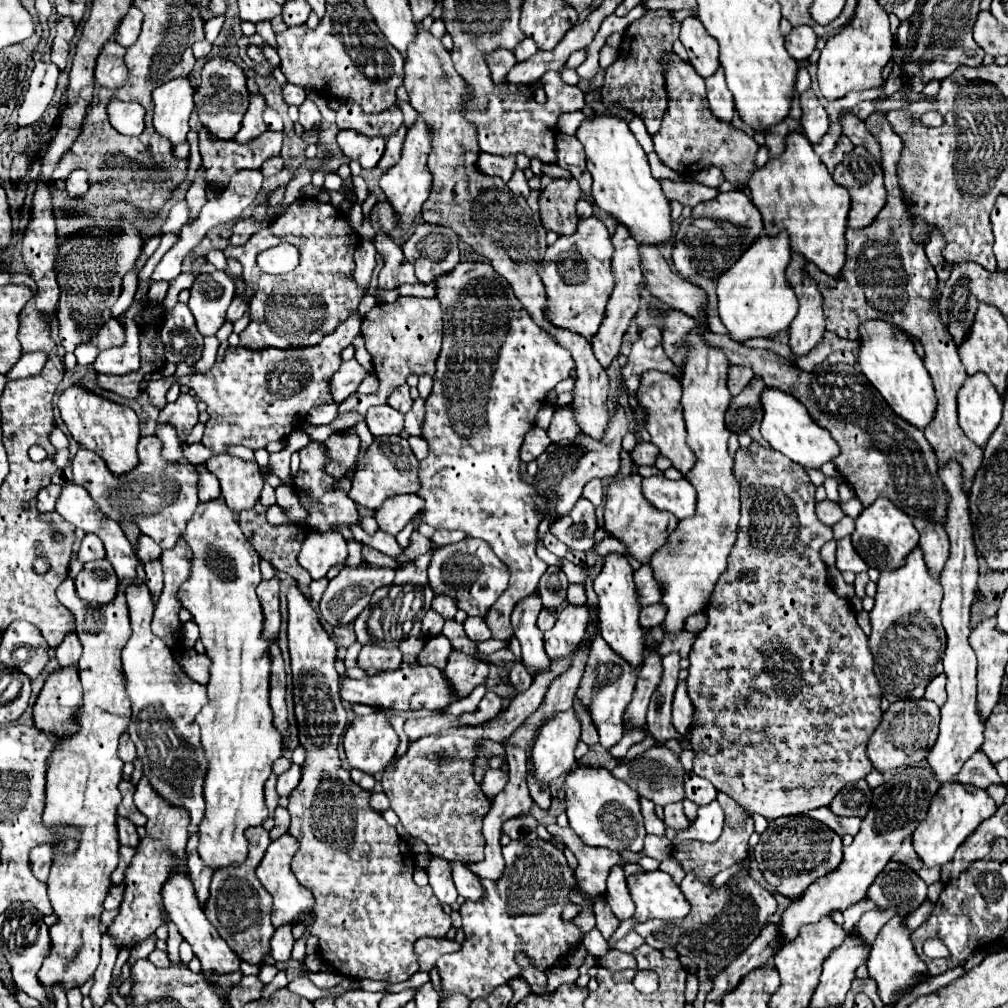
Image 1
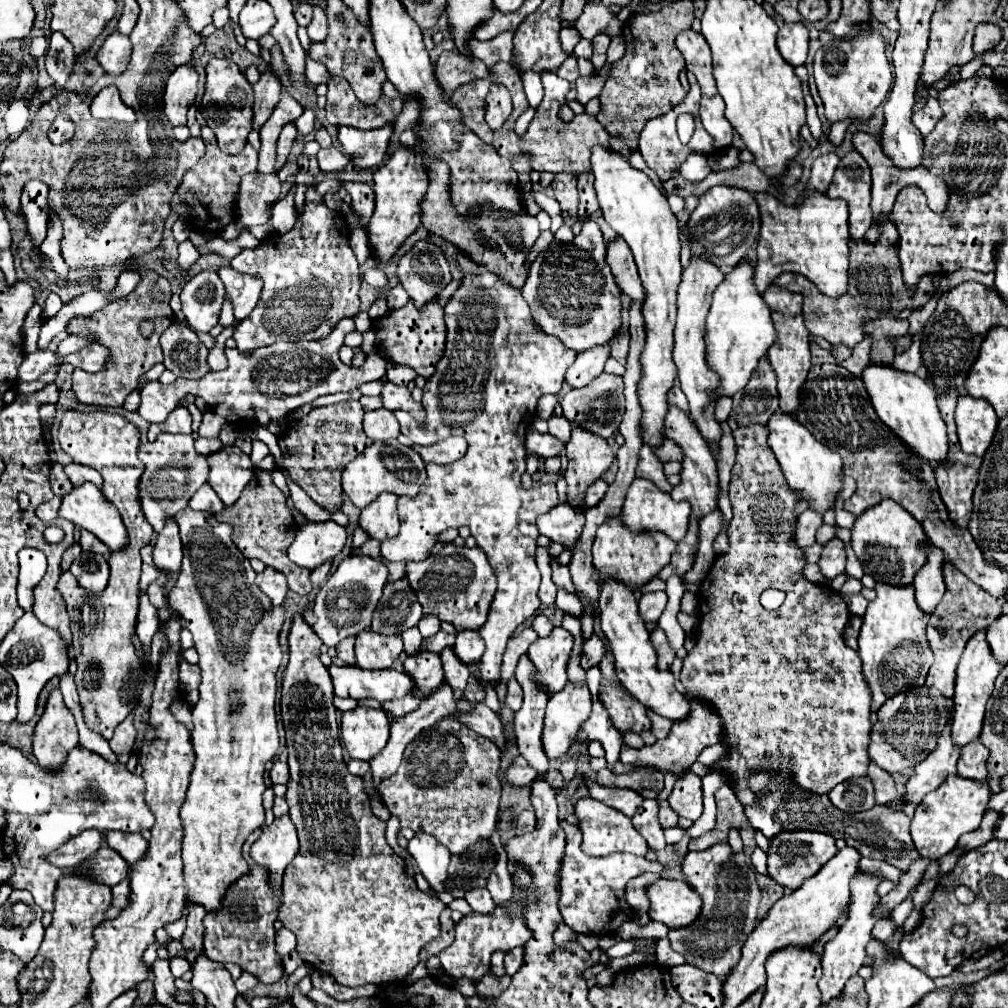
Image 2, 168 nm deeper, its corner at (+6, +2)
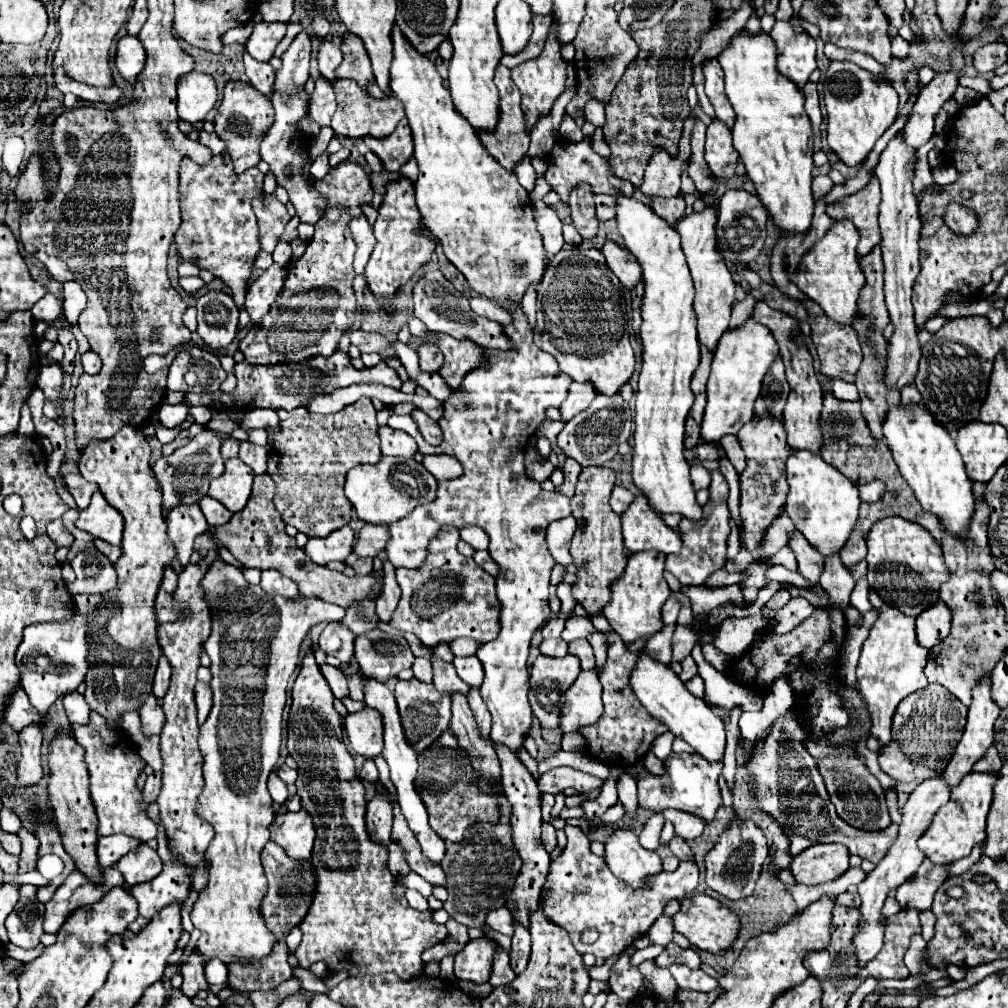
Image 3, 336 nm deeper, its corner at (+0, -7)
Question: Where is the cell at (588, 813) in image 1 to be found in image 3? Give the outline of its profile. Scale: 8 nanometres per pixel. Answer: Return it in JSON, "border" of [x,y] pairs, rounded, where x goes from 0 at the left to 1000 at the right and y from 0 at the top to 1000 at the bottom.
{"border":[[[618,820],[608,822],[602,830],[598,852],[606,866],[628,882],[640,880],[640,870],[656,864],[656,850],[650,844],[638,842],[632,828]]]}

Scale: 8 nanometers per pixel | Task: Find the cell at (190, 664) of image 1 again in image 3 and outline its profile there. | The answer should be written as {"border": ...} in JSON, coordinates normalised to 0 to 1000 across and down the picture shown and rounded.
{"border":[[[201,676],[193,680],[193,697],[195,697],[195,717],[201,717],[209,703],[209,682]]]}

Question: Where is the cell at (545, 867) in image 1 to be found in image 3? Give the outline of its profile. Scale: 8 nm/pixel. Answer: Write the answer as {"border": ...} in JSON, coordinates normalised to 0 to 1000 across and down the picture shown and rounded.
{"border":[[[483,930],[467,932],[459,939],[459,943],[451,947],[451,969],[457,973],[483,975],[491,943],[493,936],[489,932]]]}

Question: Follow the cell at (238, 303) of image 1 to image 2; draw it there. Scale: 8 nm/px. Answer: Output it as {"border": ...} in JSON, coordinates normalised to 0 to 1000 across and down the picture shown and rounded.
{"border":[[[219,266],[217,274],[223,282],[225,294],[231,300],[233,306],[233,315],[241,317],[249,312],[249,308],[255,304],[257,294],[259,294],[259,286],[261,286],[261,278],[257,274],[251,272],[241,272],[235,270],[231,266]]]}

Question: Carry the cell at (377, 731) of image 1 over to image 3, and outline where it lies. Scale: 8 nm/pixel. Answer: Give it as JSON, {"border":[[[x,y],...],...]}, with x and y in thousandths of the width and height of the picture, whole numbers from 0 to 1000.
{"border":[[[362,701],[356,707],[342,711],[342,723],[352,747],[362,753],[372,753],[380,745],[380,713],[376,705]]]}

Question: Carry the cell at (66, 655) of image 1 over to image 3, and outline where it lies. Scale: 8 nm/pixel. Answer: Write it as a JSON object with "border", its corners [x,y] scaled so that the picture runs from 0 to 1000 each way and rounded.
{"border":[[[68,688],[63,691],[63,699],[64,699],[64,705],[66,705],[66,711],[70,717],[76,717],[76,719],[84,719],[88,717],[88,701],[86,697],[82,695],[82,689],[78,688]]]}

